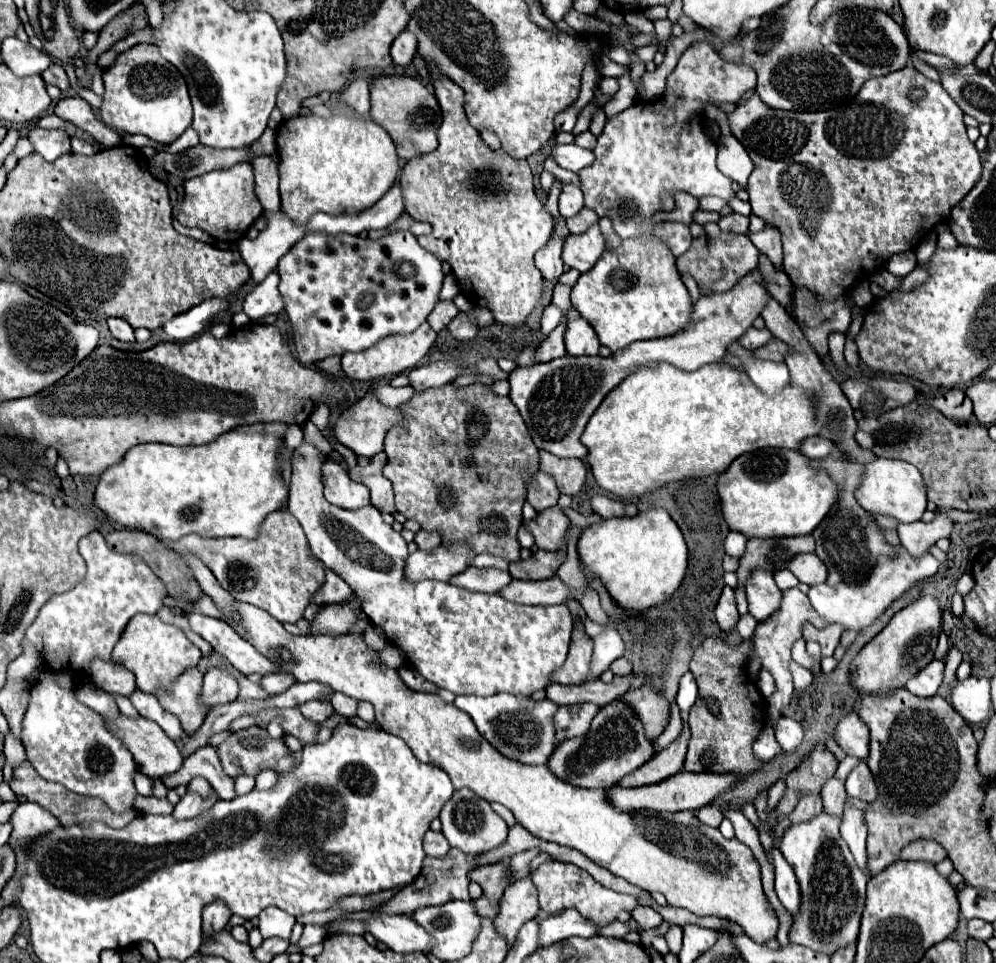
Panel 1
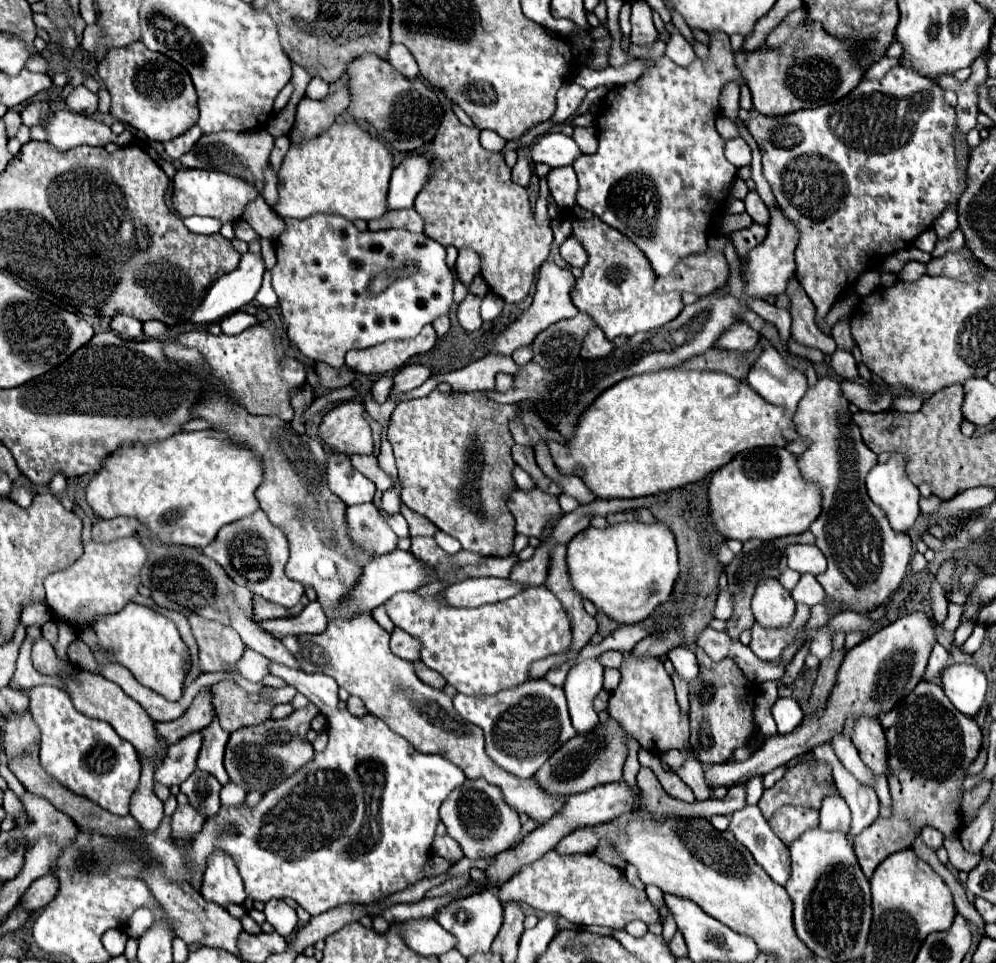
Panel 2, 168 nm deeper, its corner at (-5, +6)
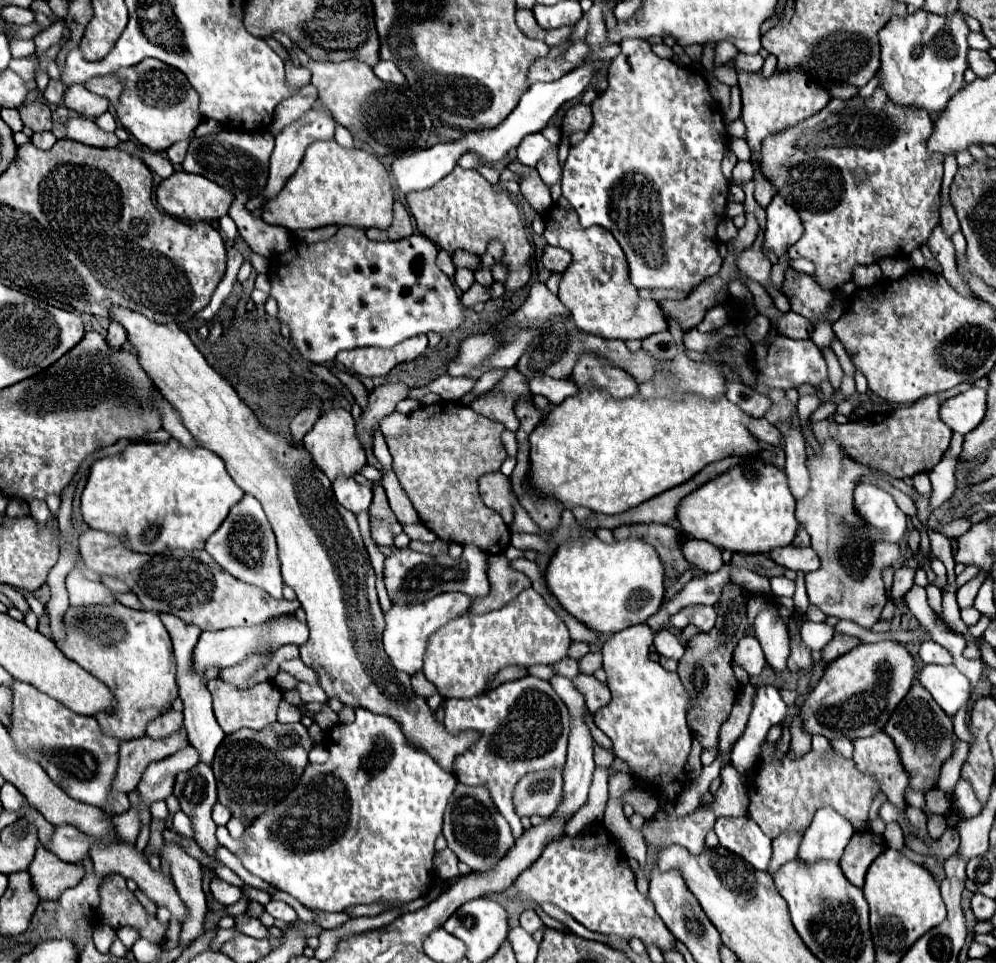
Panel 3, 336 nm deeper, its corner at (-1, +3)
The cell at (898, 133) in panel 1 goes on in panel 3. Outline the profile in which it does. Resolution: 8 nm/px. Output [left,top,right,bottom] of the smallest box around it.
[763,87,943,289]

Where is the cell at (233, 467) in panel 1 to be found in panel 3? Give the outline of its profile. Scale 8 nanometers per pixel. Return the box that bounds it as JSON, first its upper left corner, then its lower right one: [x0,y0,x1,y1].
[81,439,243,553]

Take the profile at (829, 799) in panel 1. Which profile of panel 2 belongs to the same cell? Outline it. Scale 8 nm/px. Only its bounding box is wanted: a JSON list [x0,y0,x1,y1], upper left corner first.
[819,794,849,832]

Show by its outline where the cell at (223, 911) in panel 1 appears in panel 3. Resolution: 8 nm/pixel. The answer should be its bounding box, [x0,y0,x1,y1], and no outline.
[173,763,219,855]

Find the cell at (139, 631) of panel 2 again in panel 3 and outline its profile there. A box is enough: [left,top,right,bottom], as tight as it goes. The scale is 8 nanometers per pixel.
[55,601,177,741]

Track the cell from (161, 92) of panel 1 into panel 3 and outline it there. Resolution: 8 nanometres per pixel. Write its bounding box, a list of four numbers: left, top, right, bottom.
[115,59,201,153]

